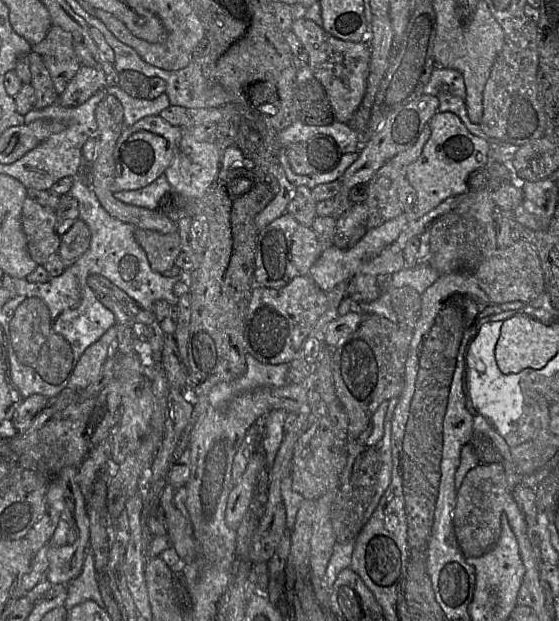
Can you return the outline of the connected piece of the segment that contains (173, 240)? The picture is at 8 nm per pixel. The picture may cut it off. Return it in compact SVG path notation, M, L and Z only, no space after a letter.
M135 228L135 239L144 250L151 268L162 273L174 265L182 252L178 231L162 234L157 231Z

